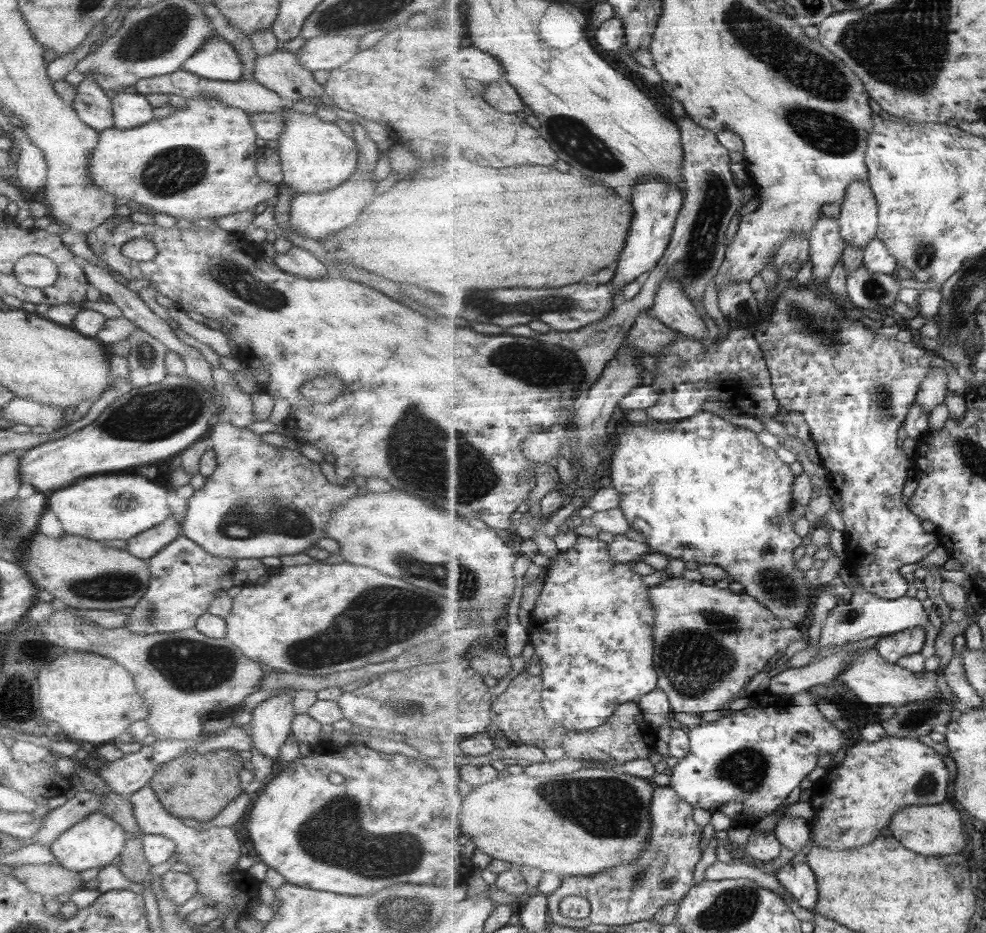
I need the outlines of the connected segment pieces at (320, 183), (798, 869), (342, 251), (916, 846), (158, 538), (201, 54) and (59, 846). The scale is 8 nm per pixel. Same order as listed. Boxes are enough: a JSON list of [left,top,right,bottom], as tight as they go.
[[276,110,358,193],[774,863,820,911],[320,158,636,294],[889,803,970,856],[125,516,180,560],[180,35,242,82],[47,813,127,873]]

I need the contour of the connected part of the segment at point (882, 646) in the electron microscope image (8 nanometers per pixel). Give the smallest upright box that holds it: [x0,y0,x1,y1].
[875,626,925,664]

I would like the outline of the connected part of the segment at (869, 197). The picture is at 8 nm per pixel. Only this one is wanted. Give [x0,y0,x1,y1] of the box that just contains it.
[838,182,880,249]

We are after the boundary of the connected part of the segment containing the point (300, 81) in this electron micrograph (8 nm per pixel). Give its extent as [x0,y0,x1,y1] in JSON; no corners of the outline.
[252,48,324,103]

